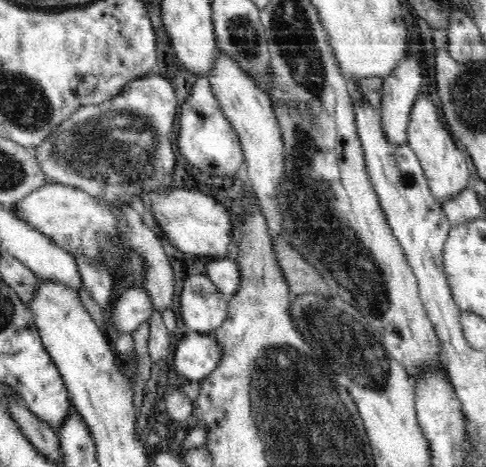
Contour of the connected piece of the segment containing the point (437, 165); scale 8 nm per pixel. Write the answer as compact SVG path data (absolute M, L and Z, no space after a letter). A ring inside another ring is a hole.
M420 95L415 100L407 127L407 143L418 156L428 180L430 193L443 204L470 185L470 171L466 167L464 153L456 149L456 143L452 141L452 136L440 121L440 111L436 103L426 95Z

